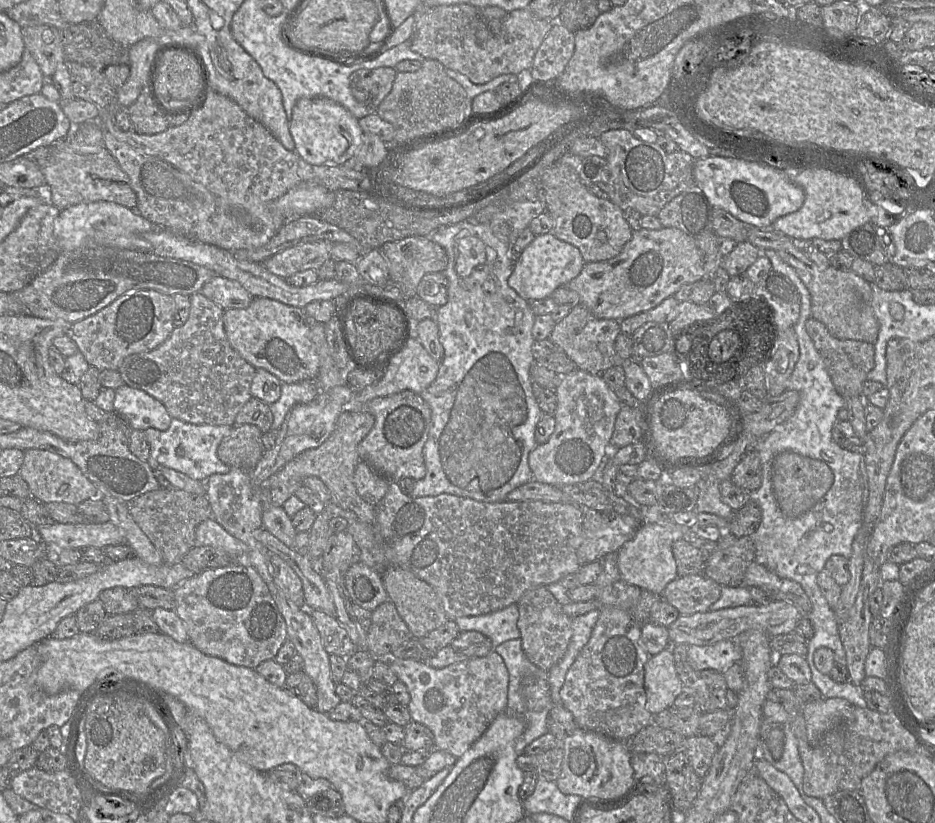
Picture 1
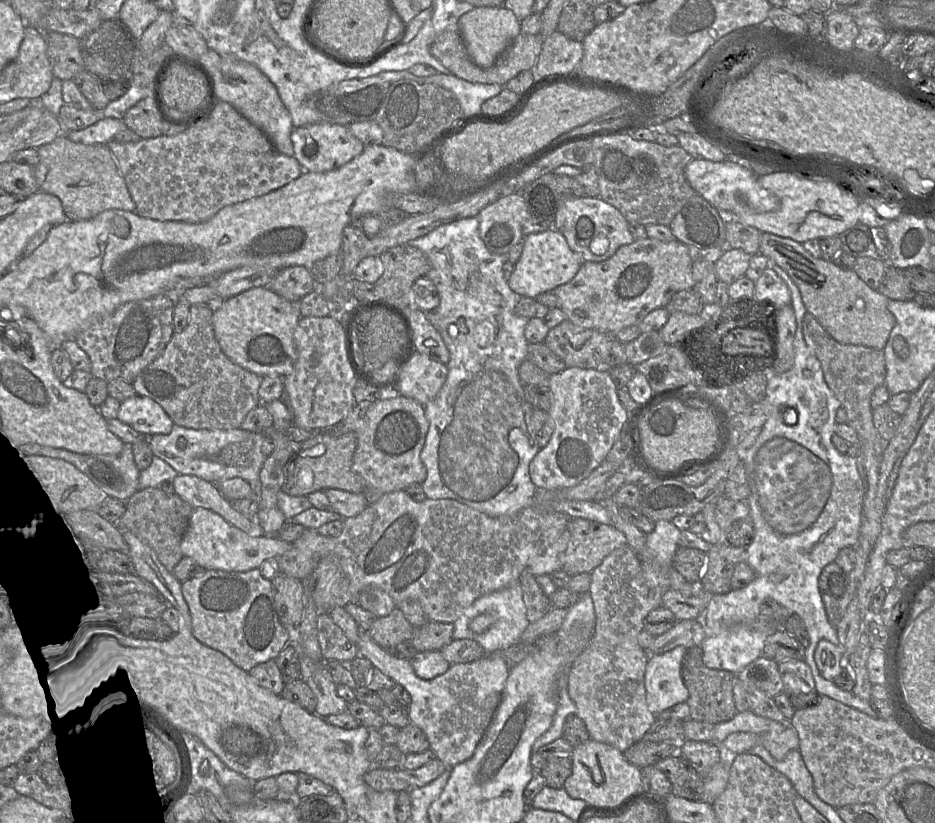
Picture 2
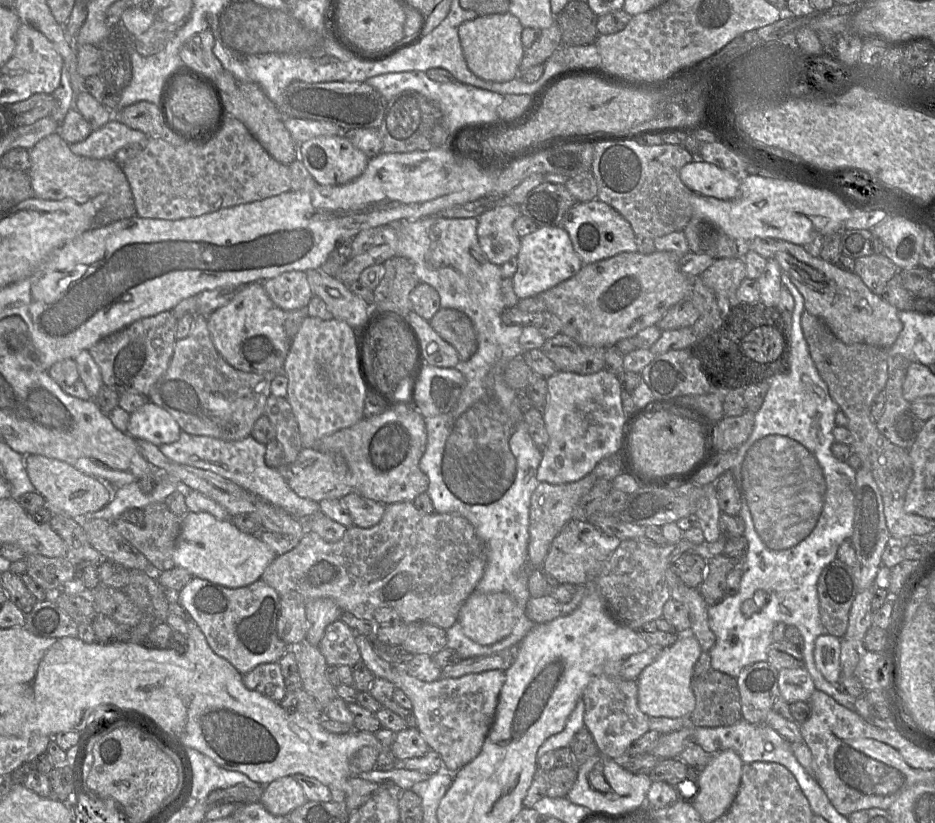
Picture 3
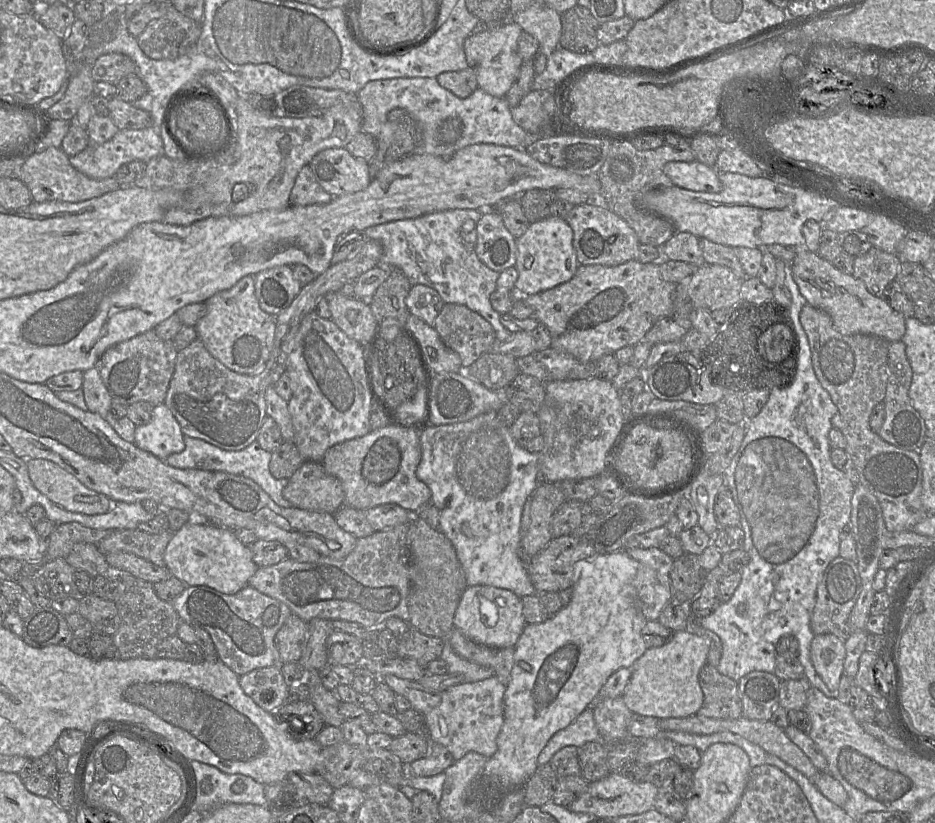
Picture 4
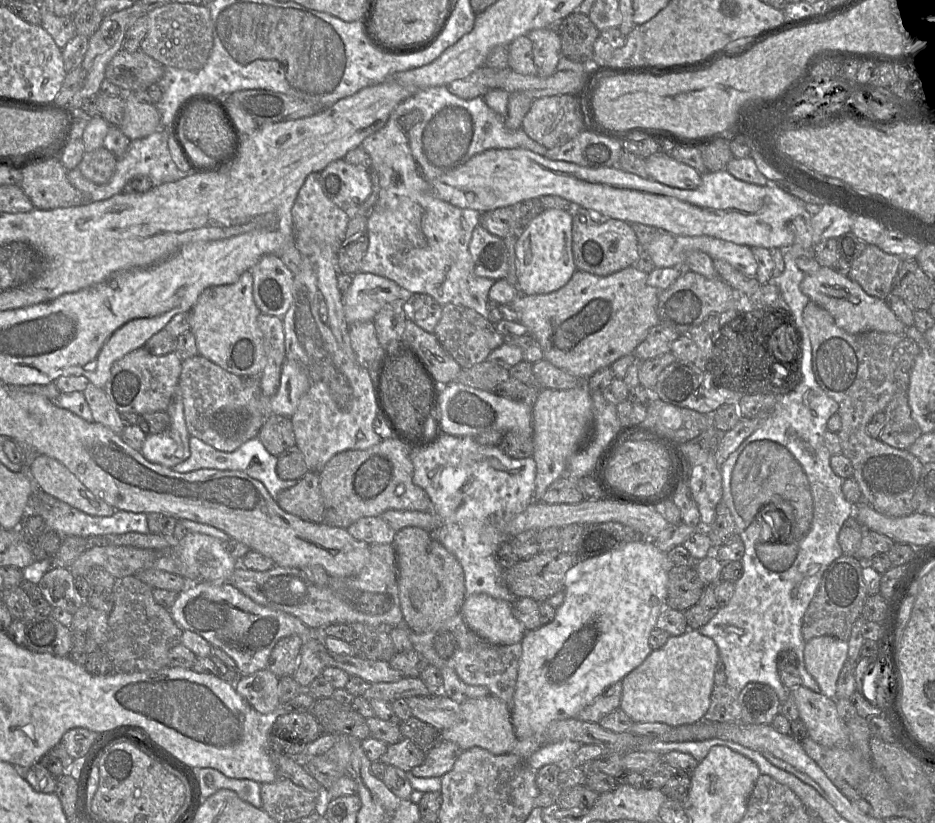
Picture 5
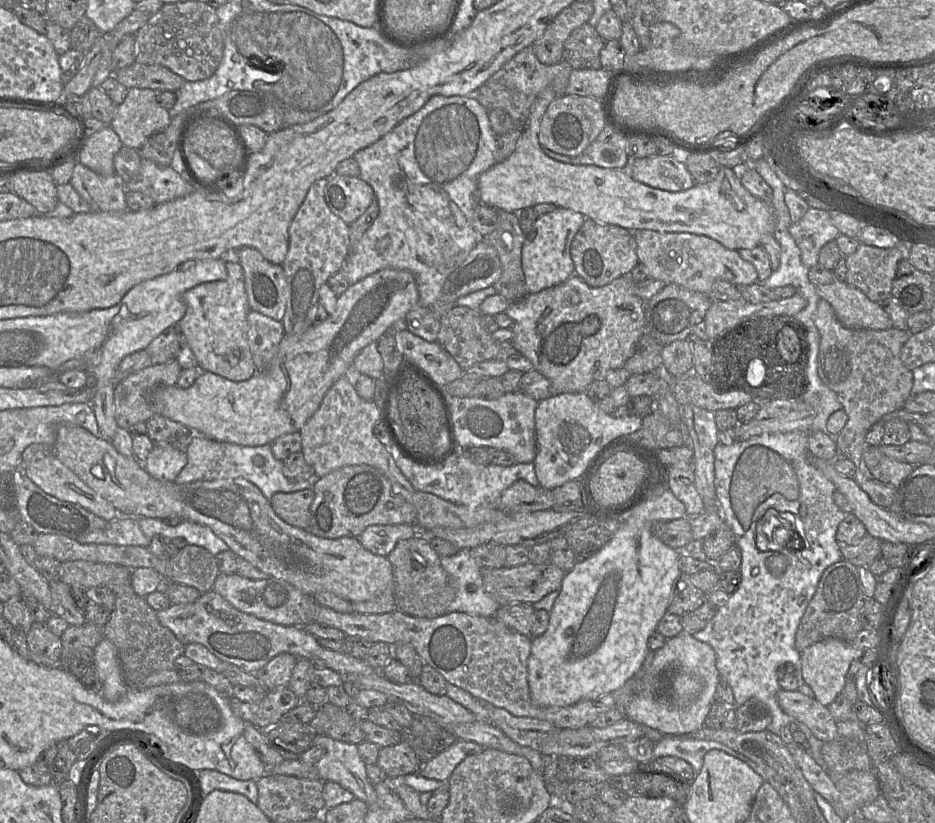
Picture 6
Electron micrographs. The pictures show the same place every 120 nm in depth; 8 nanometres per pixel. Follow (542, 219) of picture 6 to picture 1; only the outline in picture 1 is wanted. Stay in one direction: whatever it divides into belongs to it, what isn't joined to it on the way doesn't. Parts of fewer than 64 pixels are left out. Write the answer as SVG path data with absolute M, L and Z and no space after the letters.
M552 232L537 235L520 253L508 278L508 285L526 301L542 300L576 278L583 266L584 259L577 247L558 239Z

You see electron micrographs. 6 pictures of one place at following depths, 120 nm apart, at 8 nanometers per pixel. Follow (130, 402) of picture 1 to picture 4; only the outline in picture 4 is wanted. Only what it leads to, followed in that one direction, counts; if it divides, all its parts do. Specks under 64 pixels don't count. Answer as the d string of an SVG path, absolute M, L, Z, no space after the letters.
M165 404L154 406L150 422L136 427L134 444L160 460L185 448L181 427Z

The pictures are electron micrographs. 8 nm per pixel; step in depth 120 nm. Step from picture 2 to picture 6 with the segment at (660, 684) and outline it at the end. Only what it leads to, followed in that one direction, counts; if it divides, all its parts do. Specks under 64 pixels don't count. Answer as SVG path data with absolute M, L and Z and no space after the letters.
M681 633L666 639L660 649L649 651L642 667L634 675L662 675L669 671L672 700L662 701L654 695L638 694L626 706L624 715L664 735L686 735L704 726L710 708L716 701L715 693L720 674L716 667L715 652L709 644L695 639L690 634Z

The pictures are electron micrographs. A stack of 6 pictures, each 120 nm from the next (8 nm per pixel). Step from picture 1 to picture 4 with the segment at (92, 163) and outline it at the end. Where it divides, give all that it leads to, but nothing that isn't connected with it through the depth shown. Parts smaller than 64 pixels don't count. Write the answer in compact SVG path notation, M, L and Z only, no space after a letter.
M61 147L38 150L26 158L22 166L21 180L28 187L33 201L37 203L51 201L82 202L112 192L120 187L114 176L97 180L76 170L71 165L69 156Z

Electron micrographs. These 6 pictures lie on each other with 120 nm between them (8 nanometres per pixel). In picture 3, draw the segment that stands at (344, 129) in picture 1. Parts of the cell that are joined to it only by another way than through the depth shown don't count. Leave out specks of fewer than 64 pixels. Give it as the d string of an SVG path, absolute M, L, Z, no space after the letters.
M317 136L298 146L298 158L321 185L344 185L360 177L369 158L344 136Z

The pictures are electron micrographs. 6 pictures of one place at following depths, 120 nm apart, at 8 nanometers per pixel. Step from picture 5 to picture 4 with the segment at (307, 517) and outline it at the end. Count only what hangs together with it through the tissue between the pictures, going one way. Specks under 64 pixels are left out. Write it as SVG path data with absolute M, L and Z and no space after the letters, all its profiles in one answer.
M305 460L302 466L288 479L283 497L292 507L333 514L345 501L339 480L329 475L323 464Z

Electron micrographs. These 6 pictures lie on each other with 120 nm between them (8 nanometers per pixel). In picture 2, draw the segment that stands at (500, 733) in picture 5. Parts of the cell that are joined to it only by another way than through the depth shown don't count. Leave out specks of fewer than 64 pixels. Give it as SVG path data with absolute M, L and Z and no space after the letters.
M360 629L358 655L370 660L375 668L403 686L411 696L407 707L410 723L420 728L429 742L429 749L447 770L472 757L482 740L501 701L509 675L509 665L499 652L485 654L468 663L454 664L442 675L430 680L418 677L408 659L398 659L375 643L368 632Z

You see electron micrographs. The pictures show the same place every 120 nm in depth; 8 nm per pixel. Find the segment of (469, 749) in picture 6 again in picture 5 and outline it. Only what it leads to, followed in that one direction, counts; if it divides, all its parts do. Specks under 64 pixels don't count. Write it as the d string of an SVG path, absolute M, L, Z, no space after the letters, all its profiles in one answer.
M442 741L426 753L425 760L420 766L414 767L410 773L416 777L442 777L449 772L462 750L451 741Z

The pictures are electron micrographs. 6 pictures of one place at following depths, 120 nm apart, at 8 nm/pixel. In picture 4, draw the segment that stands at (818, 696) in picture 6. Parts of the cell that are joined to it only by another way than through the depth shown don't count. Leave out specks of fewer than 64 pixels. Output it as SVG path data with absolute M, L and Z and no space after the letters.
M833 634L814 635L810 645L812 664L831 691L836 691L843 674L844 641Z

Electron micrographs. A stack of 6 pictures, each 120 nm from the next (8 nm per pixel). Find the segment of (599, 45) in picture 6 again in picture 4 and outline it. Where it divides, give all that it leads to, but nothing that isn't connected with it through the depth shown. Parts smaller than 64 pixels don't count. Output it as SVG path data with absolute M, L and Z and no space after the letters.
M576 4L561 13L559 46L575 53L592 53L599 45L599 25L588 7Z

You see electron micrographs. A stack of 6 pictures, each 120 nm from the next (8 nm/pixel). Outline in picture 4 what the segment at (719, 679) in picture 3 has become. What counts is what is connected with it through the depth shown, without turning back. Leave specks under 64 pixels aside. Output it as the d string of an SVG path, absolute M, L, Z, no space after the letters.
M707 663L699 672L699 684L704 699L696 716L716 719L742 717L742 698L737 681Z

